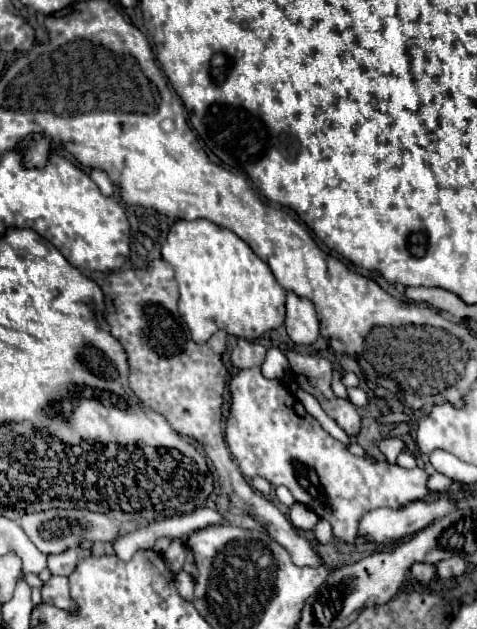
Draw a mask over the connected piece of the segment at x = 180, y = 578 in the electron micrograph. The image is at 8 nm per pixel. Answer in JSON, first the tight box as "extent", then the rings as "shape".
{"extent":[176,570,194,600],"shape":[[[184,570],[178,572],[176,576],[176,590],[184,600],[192,600],[194,598],[194,578],[190,574],[186,574]]]}

